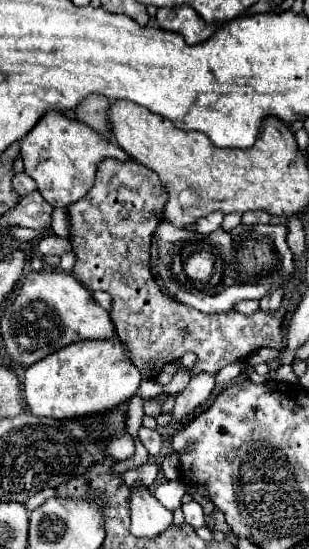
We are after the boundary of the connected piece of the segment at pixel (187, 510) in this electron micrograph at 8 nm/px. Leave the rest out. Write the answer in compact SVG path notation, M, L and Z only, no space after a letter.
M197 501L185 503L183 505L183 513L185 513L185 523L189 523L191 527L199 529L205 525L205 515L203 515L203 507Z

